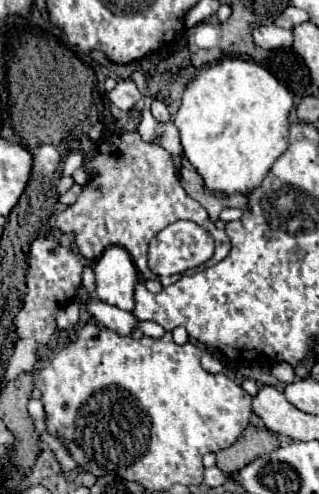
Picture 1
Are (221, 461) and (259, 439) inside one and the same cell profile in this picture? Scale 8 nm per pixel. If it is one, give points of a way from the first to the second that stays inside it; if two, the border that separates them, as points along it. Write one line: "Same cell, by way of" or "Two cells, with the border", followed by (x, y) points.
Same cell, by way of (240, 454)

